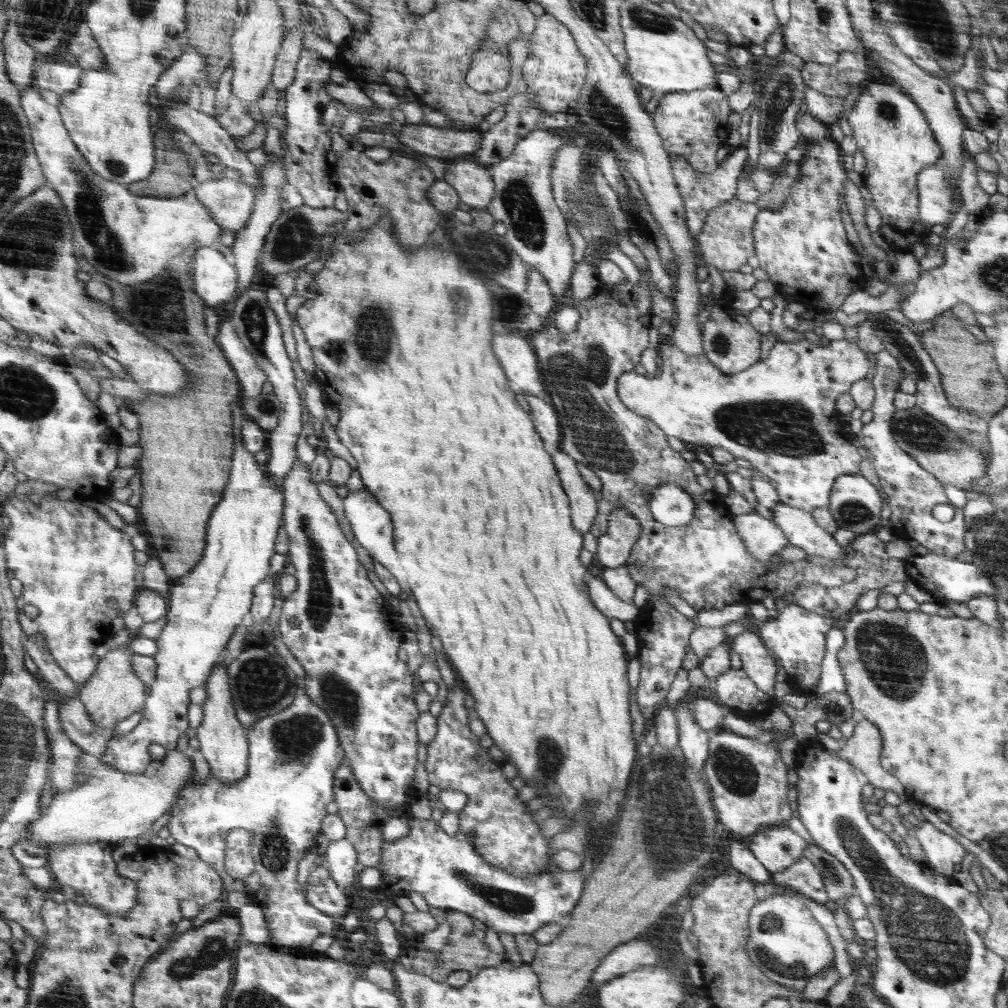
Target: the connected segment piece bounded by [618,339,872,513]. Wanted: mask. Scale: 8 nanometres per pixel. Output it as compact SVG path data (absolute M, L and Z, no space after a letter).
M807 339L793 342L778 341L774 343L766 359L762 362L756 362L754 366L736 374L725 373L705 356L688 354L676 346L668 346L668 344L662 343L658 350L659 358L661 359L660 371L654 377L650 378L646 377L646 374L641 375L635 371L624 373L619 377L618 391L619 397L627 405L628 410L643 415L644 418L651 419L668 436L675 436L684 443L692 442L692 444L697 444L708 449L714 446L721 446L728 450L729 453L732 453L735 458L748 460L752 467L758 469L760 476L766 475L770 480L776 482L776 491L779 495L779 500L785 506L798 508L809 513L815 508L830 505L832 489L835 482L842 477L844 472L858 472L862 458L856 452L858 448L852 442L848 442L848 438L844 436L845 432L842 432L843 424L838 420L838 414L834 412L837 407L834 406L834 402L838 402L842 392L848 393L856 381L869 378L872 373L871 356L859 349L856 343L849 342L847 339L840 339L839 341L831 340L824 346L822 343L812 343Z

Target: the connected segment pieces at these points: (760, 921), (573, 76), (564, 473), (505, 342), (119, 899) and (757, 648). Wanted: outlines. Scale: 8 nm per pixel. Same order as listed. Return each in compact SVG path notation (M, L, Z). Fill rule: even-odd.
M754 882L758 902L748 918L749 938L744 949L751 964L770 981L788 987L790 992L801 992L810 978L834 966L839 978L853 973L848 960L846 941L835 922L834 913L824 903L818 903L804 894L772 884Z
M545 13L540 16L540 24L537 24L535 34L527 40L529 54L524 61L523 77L527 81L527 90L536 94L532 103L546 113L570 112L570 108L576 105L580 89L586 81L588 64L578 51L571 34L564 24Z
M556 452L554 458L556 458L556 470L558 470L561 486L569 499L571 523L579 534L586 534L590 532L590 526L593 526L592 520L596 516L596 510L599 510L594 492L590 484L582 478L574 458L570 458L564 452Z
M518 334L496 336L496 358L504 362L508 380L518 388L542 400L548 400L547 387L541 380L536 353L531 342Z
M110 842L84 843L84 844L58 844L50 848L50 869L55 875L57 886L69 884L77 894L83 895L86 902L102 907L109 913L130 913L140 904L139 884L131 878L120 874L119 862L114 856L114 844Z
M752 631L742 632L732 638L731 648L740 655L741 668L746 671L756 688L772 696L776 684L776 670L780 666L761 638Z

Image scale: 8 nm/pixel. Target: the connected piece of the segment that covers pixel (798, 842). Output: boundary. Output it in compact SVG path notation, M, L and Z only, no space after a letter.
M772 826L760 831L747 841L764 866L771 873L786 870L804 857L808 842L786 826Z

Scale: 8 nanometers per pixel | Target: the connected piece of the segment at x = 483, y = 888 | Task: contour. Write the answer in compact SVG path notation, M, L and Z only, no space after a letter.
M409 817L409 824L410 831L404 838L394 842L382 838L382 854L380 862L376 864L376 869L382 873L382 880L372 891L382 893L391 899L394 896L410 896L411 892L418 892L430 906L464 912L476 920L481 920L494 932L512 936L533 934L544 924L560 922L567 918L583 896L585 876L581 870L562 871L554 867L544 870L538 876L520 878L519 875L511 874L510 871L487 862L472 842L473 833L468 834L468 837L449 836L432 817L430 819Z

